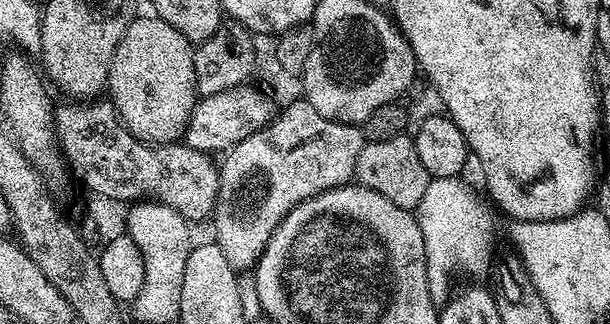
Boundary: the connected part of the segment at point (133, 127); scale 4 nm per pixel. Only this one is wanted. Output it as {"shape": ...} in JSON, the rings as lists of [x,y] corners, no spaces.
{"shape":[[[155,16],[133,18],[110,60],[106,94],[115,106],[120,121],[134,137],[149,144],[172,144],[183,139],[192,109],[198,101],[193,53],[193,43],[188,42],[178,28],[170,28],[166,20]]]}

